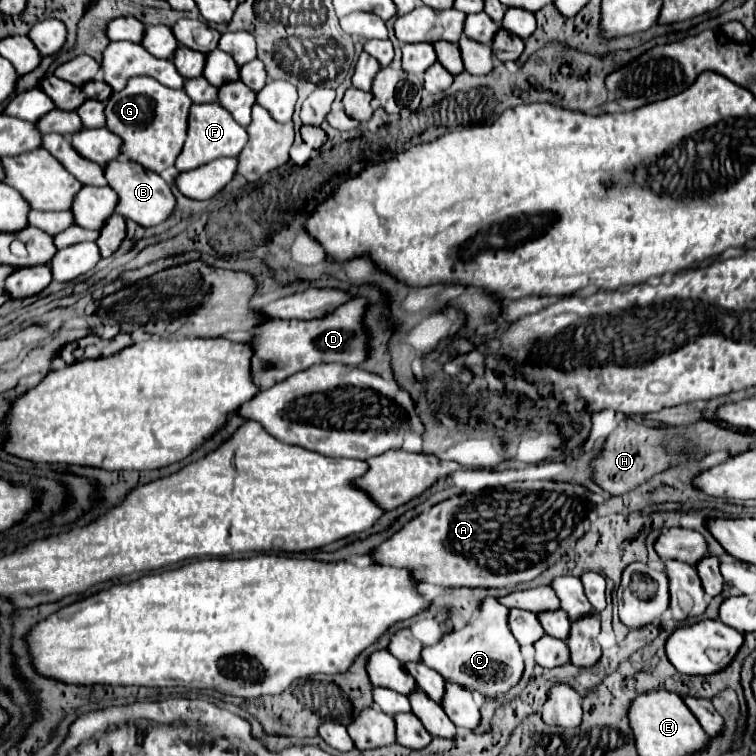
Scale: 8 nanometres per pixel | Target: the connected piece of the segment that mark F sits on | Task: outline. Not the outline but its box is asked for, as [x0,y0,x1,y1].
[176,103,248,173]

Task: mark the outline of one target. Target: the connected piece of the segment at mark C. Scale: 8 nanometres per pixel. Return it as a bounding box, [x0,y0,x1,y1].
[422,599,524,697]

